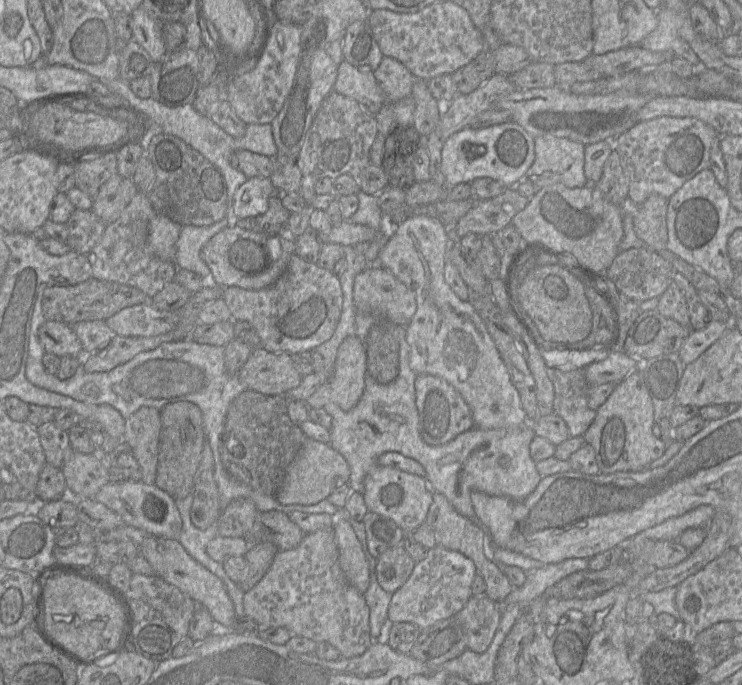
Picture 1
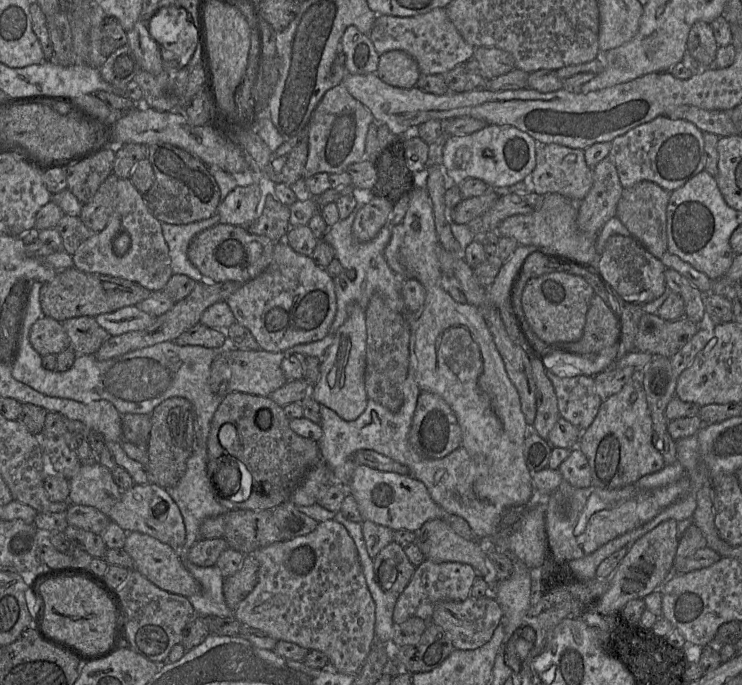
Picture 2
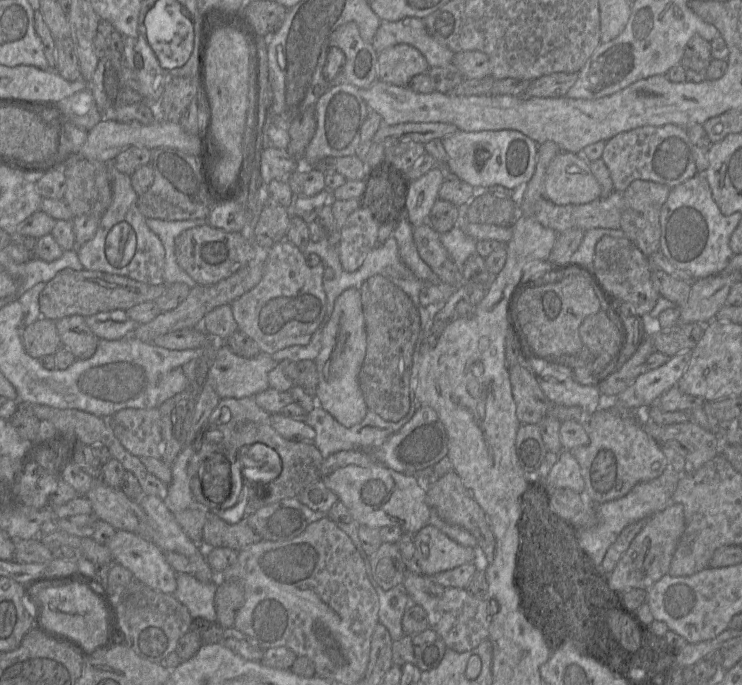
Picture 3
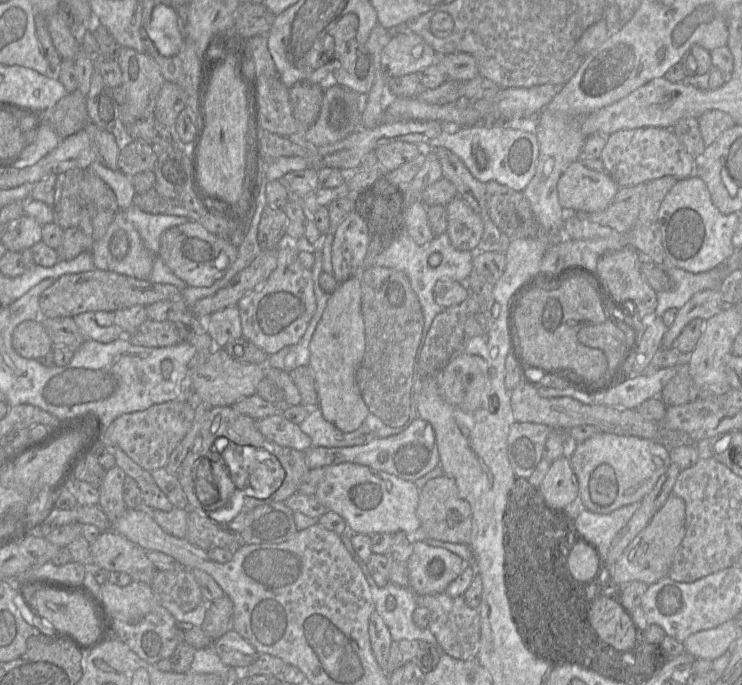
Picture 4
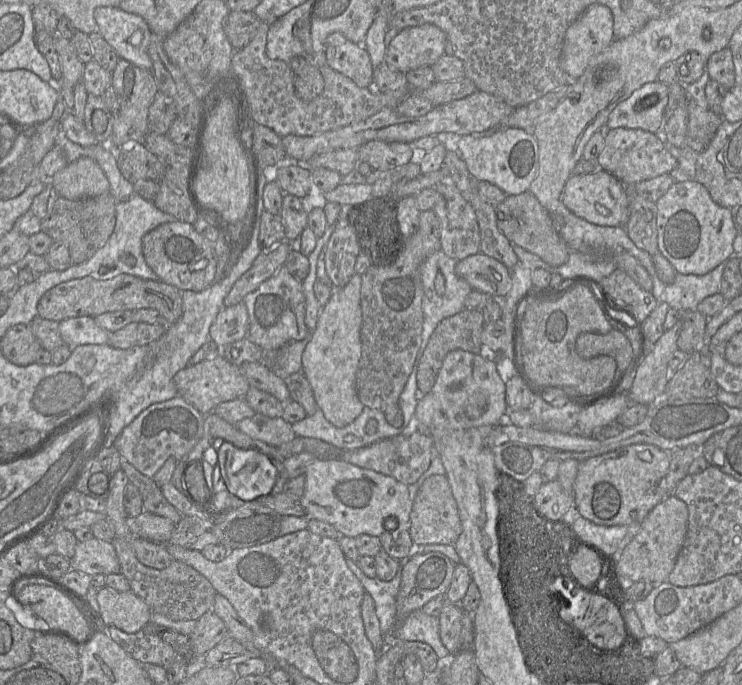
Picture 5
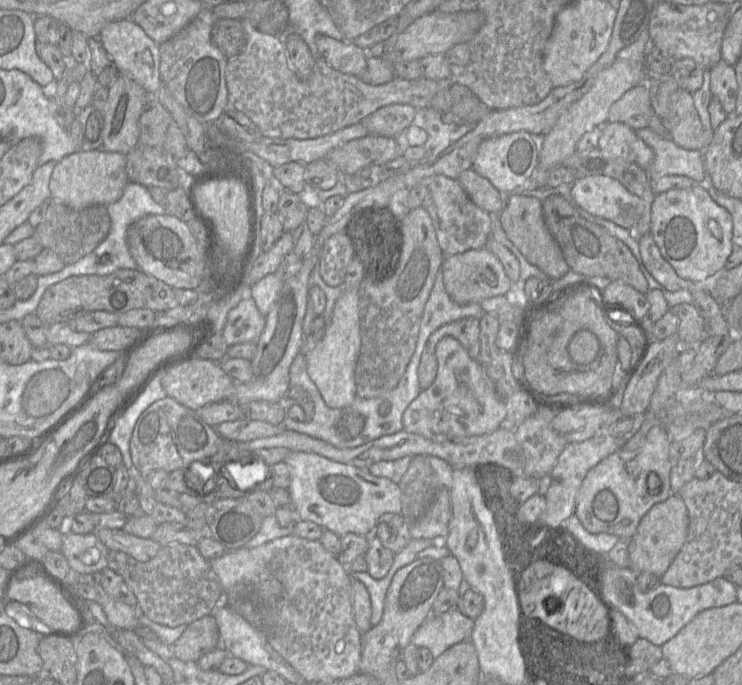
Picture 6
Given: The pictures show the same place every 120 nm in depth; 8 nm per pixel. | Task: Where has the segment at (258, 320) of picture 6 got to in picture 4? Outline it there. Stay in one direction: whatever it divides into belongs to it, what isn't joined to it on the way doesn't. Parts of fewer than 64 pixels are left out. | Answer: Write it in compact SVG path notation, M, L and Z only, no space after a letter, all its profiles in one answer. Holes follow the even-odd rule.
M236 305L210 314L205 319L205 325L216 347L224 348L230 340L243 336L240 313Z

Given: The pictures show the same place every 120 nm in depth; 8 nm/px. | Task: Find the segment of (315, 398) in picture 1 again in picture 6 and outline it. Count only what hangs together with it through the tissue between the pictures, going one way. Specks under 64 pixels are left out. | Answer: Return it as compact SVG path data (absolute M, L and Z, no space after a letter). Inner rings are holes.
M343 291L337 299L331 324L324 330L322 339L306 355L306 369L329 408L349 406L357 396L355 369L361 348L358 291Z

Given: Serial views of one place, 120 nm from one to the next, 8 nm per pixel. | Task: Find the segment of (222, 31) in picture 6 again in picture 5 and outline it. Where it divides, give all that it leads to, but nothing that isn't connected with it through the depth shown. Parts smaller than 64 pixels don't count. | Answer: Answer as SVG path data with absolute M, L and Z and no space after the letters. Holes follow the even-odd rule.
M231 11L224 20L224 32L235 51L247 46L255 37L261 20L254 11Z

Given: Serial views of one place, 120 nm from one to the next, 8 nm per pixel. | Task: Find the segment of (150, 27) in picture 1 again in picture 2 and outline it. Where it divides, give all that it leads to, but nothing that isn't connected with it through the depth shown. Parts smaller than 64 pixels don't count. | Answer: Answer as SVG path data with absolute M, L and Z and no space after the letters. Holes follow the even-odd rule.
M140 20L127 32L127 45L133 51L141 70L157 75L163 70L163 60L157 42Z

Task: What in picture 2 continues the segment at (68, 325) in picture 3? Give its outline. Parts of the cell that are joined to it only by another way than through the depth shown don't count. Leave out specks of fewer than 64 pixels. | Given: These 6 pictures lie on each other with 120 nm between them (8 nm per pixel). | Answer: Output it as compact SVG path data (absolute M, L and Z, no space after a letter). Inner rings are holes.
M91 316L69 318L62 322L70 341L70 349L76 355L95 355L109 337Z

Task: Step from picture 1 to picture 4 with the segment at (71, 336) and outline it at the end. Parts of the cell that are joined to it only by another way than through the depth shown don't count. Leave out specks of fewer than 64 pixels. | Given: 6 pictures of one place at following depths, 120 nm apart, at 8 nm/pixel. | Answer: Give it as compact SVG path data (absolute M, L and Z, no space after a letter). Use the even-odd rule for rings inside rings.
M41 320L20 323L13 331L12 346L21 357L36 360L54 348Z

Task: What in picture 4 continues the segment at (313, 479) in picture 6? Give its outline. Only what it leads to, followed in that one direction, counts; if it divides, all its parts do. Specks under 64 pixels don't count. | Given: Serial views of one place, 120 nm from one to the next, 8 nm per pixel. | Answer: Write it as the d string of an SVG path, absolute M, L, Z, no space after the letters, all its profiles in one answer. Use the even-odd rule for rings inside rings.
M340 463L322 467L324 469L315 496L328 511L342 516L353 533L391 533L402 531L414 538L421 531L416 510L419 489L412 481L355 463Z

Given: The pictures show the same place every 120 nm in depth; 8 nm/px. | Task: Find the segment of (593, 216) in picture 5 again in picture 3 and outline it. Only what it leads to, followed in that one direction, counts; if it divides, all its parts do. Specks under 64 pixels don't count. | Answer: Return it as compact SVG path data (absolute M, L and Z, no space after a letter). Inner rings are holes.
M560 151L550 162L544 197L557 205L586 204L601 196L601 187L581 153Z

